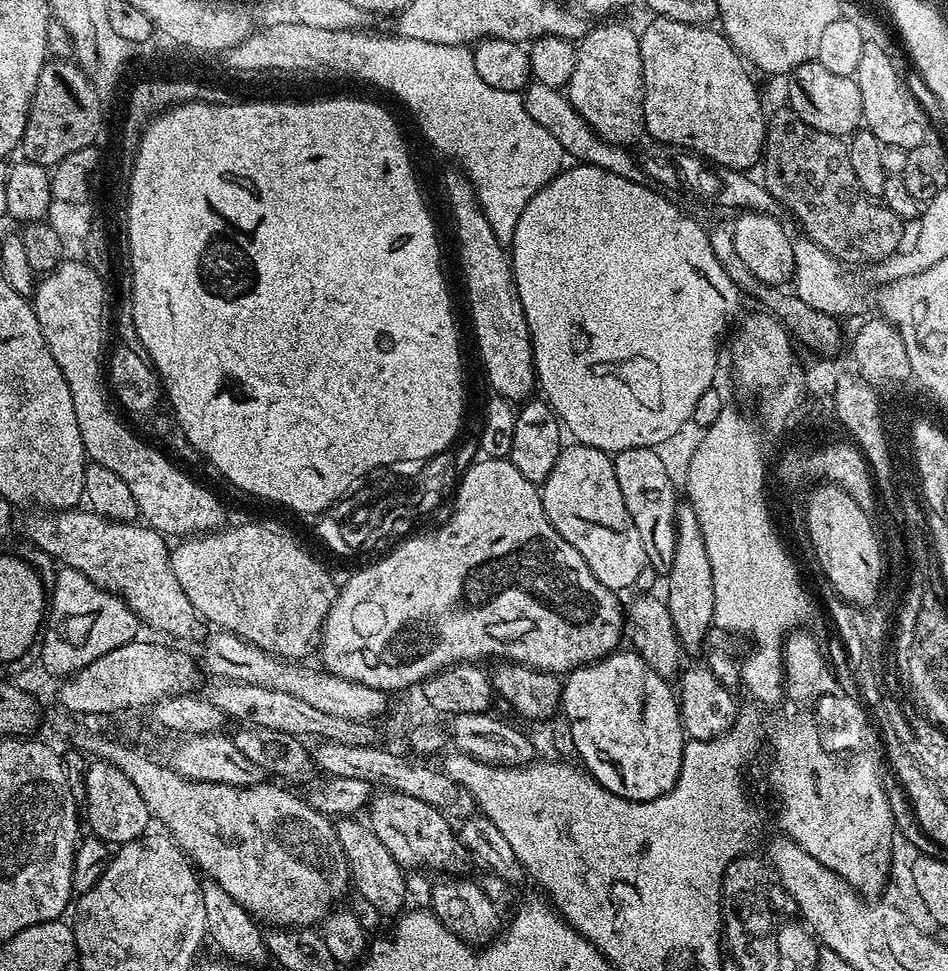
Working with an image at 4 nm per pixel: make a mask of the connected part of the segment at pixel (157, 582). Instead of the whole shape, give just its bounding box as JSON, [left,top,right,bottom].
[24,510,202,640]

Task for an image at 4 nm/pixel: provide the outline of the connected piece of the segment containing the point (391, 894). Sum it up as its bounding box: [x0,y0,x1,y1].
[336,818,409,917]

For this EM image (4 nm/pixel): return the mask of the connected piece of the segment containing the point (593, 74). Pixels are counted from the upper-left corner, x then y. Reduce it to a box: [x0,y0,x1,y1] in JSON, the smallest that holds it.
[566,24,645,146]

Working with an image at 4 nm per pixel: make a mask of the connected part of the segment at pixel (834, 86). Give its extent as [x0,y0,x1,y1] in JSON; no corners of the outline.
[787,60,863,138]

